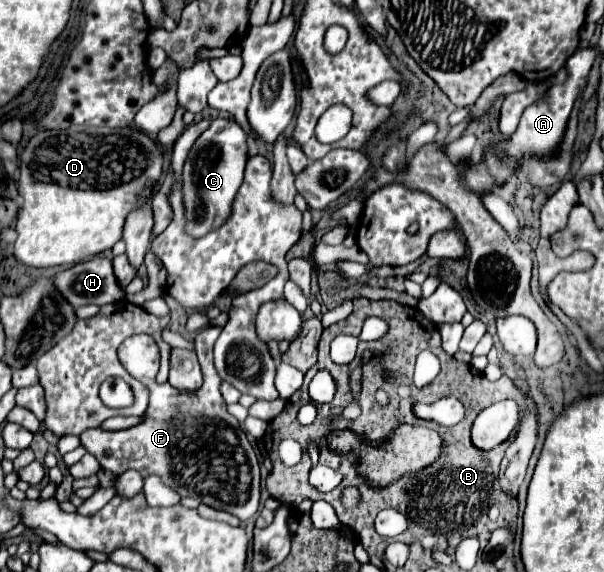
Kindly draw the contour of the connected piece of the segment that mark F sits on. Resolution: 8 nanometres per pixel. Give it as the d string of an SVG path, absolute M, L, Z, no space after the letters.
M204 328L196 334L194 346L202 366L204 384L196 392L180 392L166 384L150 384L150 406L146 422L126 430L86 430L80 444L92 454L102 468L120 476L134 468L144 478L158 474L182 496L196 496L202 504L230 512L240 520L256 514L260 504L260 466L238 420L228 414L220 394L220 376L212 362L212 346L220 328Z

